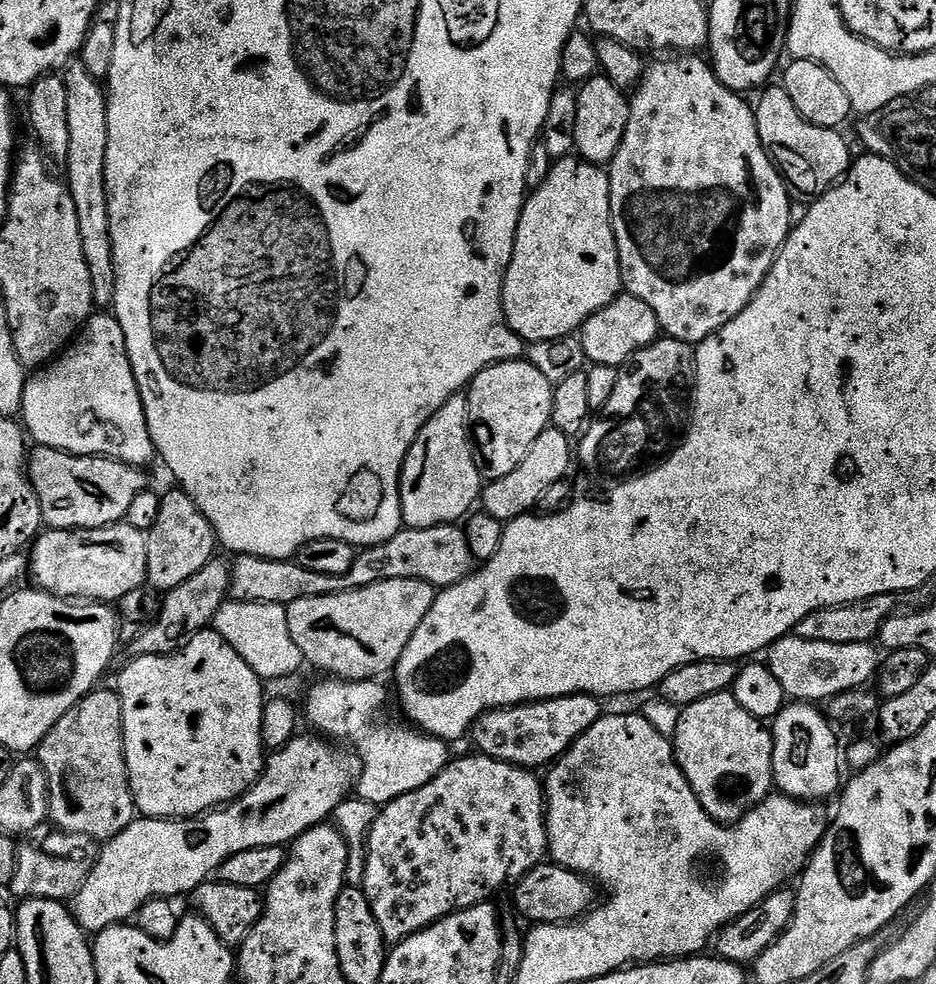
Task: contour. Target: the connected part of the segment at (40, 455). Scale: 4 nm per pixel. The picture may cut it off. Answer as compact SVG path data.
M33 447L26 460L26 471L32 488L40 499L40 514L43 523L49 529L61 528L105 528L121 523L127 517L134 498L148 487L148 480L141 469L133 464L124 464L121 460L111 460L109 456L73 456L70 452L59 452L53 448Z

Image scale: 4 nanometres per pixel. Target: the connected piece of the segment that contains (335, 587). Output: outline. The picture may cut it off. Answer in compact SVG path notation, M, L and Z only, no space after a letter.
M443 524L433 528L404 528L386 542L357 551L354 566L350 566L344 576L314 574L314 570L306 570L295 559L267 560L261 556L237 555L235 560L231 565L232 600L285 606L298 602L298 598L329 596L349 588L365 588L383 580L421 580L437 590L443 590L462 582L474 570L467 534L463 527L456 524Z

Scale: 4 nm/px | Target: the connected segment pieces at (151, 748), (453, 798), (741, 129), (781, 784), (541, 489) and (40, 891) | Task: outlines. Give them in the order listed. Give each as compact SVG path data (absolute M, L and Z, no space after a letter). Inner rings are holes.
M214 630L198 633L186 647L169 656L137 656L127 661L129 664L120 672L120 701L122 702L122 722L124 723L124 757L128 767L128 781L132 787L132 797L137 813L144 818L157 820L179 820L193 816L203 816L221 806L227 806L240 799L256 785L256 780L264 771L266 749L262 738L262 710L266 703L265 685L258 674L234 654L230 646Z
M471 754L461 760L453 759L426 786L418 790L410 790L410 794L402 794L402 798L394 798L389 804L383 805L377 811L376 821L368 835L368 843L364 849L366 854L366 874L362 885L366 898L370 902L370 910L374 910L374 918L378 918L378 926L382 930L384 939L389 945L400 944L407 936L429 928L434 922L446 918L455 912L465 912L475 904L487 904L493 899L495 892L500 892L504 887L515 885L534 866L538 866L548 856L548 810L544 794L544 784L535 771L520 768L516 764L507 764L489 756Z
M680 54L675 58L676 60L664 60L668 58L660 58L657 64L649 63L644 70L644 77L641 78L640 83L636 85L634 91L630 96L630 103L628 105L628 125L626 126L626 134L622 138L622 146L618 146L618 154L614 154L610 167L607 169L608 181L610 182L610 210L612 211L612 229L614 230L614 238L618 242L618 258L620 259L620 279L622 281L622 288L627 295L634 298L642 298L642 302L646 302L646 306L650 306L650 310L654 310L654 314L660 323L661 333L665 337L681 340L687 344L698 346L706 338L710 338L718 330L722 330L722 326L726 326L726 322L733 320L738 314L742 314L742 310L752 299L754 294L762 286L762 282L766 278L766 274L774 266L774 262L778 258L778 254L782 250L782 246L786 242L786 238L792 233L793 226L790 222L790 208L794 201L793 197L788 196L790 193L789 185L786 183L783 176L780 174L780 169L772 163L772 157L769 149L764 147L764 143L760 140L758 134L758 126L756 125L756 113L751 103L747 104L745 97L738 92L732 92L728 88L722 86L722 82L718 82L718 78L712 73L712 65L707 59L699 60L701 57L696 54ZM648 107L652 108L681 108L684 112L648 112Z
M788 702L775 720L771 721L772 734L772 779L775 787L783 795L791 796L793 800L805 802L825 802L837 795L842 788L840 780L840 764L842 768L842 752L836 749L836 732L833 721L829 720L823 711L820 712L812 702Z
M549 427L538 434L534 446L530 446L530 454L522 458L522 466L517 466L506 478L489 480L482 488L482 508L496 520L507 522L520 516L527 516L532 508L568 471L574 468L574 444L562 430Z
M48 826L35 828L19 841L16 850L16 869L12 875L10 891L20 896L21 901L71 901L86 882L90 870L96 865L97 855L98 844L95 840L69 836Z

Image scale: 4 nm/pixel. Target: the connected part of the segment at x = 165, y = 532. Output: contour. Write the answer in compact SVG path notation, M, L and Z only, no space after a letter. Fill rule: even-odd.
M173 489L161 497L158 518L146 534L147 583L160 594L174 590L174 586L182 586L182 582L194 578L194 574L202 571L217 555L218 549L216 532L209 520L194 506L193 500L183 489Z

